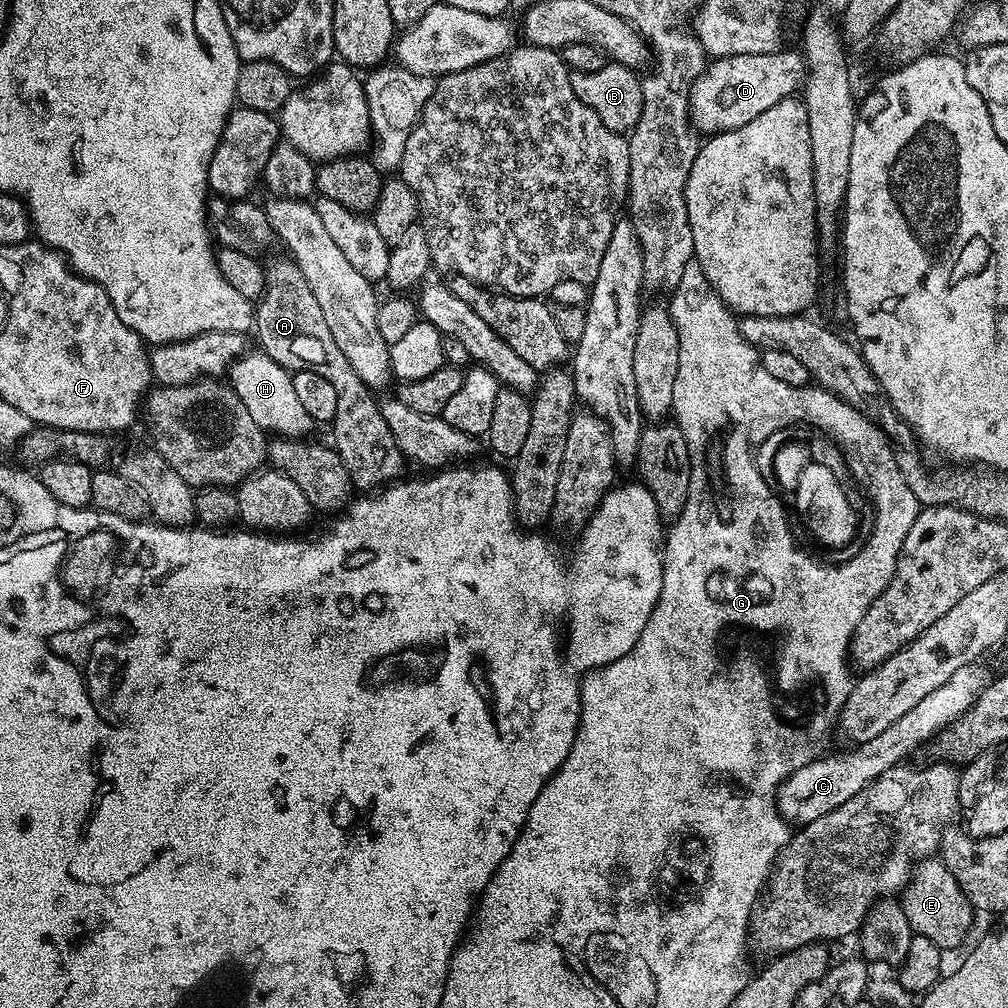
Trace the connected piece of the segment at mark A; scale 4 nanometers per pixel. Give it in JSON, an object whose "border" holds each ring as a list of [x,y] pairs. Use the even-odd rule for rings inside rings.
{"border":[[[287,255],[276,256],[269,263],[265,263],[264,267],[264,294],[260,297],[258,303],[254,308],[254,333],[260,339],[258,344],[259,351],[266,353],[274,362],[278,362],[283,368],[288,369],[289,372],[301,372],[304,368],[306,370],[314,370],[318,374],[322,374],[322,378],[326,378],[326,382],[330,382],[330,386],[334,386],[334,390],[338,394],[338,410],[334,414],[334,418],[330,422],[330,429],[332,428],[332,440],[336,452],[342,458],[342,462],[346,466],[346,470],[350,474],[353,485],[360,490],[372,490],[377,486],[387,486],[401,475],[400,472],[406,465],[406,457],[400,452],[398,442],[394,442],[394,434],[390,434],[390,426],[386,426],[386,420],[382,418],[380,413],[380,404],[377,401],[372,401],[374,396],[373,389],[366,386],[366,382],[362,382],[362,378],[358,378],[358,374],[354,374],[354,366],[350,366],[350,362],[346,358],[346,354],[342,354],[342,350],[338,350],[338,342],[334,342],[334,334],[330,334],[330,326],[326,326],[326,317],[322,315],[322,309],[318,306],[318,298],[314,298],[314,290],[310,290],[310,282],[306,282],[306,278],[302,278],[302,270],[298,270],[295,260],[289,258]]]}

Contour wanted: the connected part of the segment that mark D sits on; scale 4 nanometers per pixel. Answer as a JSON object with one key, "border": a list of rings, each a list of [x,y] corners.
{"border":[[[784,51],[713,59],[692,84],[688,99],[688,114],[697,133],[715,134],[746,126],[746,122],[754,122],[758,114],[766,114],[770,106],[795,97],[806,83],[808,66],[799,51]]]}

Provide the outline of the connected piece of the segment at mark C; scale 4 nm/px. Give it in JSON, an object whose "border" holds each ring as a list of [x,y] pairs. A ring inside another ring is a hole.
{"border":[[[977,662],[962,666],[962,670],[954,670],[954,674],[938,690],[926,694],[914,710],[902,714],[894,726],[886,726],[878,738],[870,738],[864,744],[857,744],[842,756],[828,756],[810,761],[796,772],[784,779],[780,791],[776,793],[776,805],[780,815],[796,826],[814,822],[814,818],[822,818],[822,814],[830,814],[830,810],[838,810],[842,802],[850,802],[858,790],[870,786],[886,770],[897,767],[909,759],[915,748],[939,736],[943,728],[951,728],[966,710],[970,710],[980,696],[980,692],[990,683],[990,675],[983,668],[983,663]],[[796,823],[796,824],[795,824]]]}

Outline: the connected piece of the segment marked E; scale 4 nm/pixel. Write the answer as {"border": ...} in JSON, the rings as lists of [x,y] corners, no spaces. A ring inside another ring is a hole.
{"border":[[[943,859],[921,860],[899,897],[899,902],[904,908],[906,919],[910,921],[913,933],[922,938],[930,938],[930,942],[934,942],[942,950],[958,947],[972,928],[972,903],[966,898],[962,886],[958,886],[954,874],[950,874]]]}

